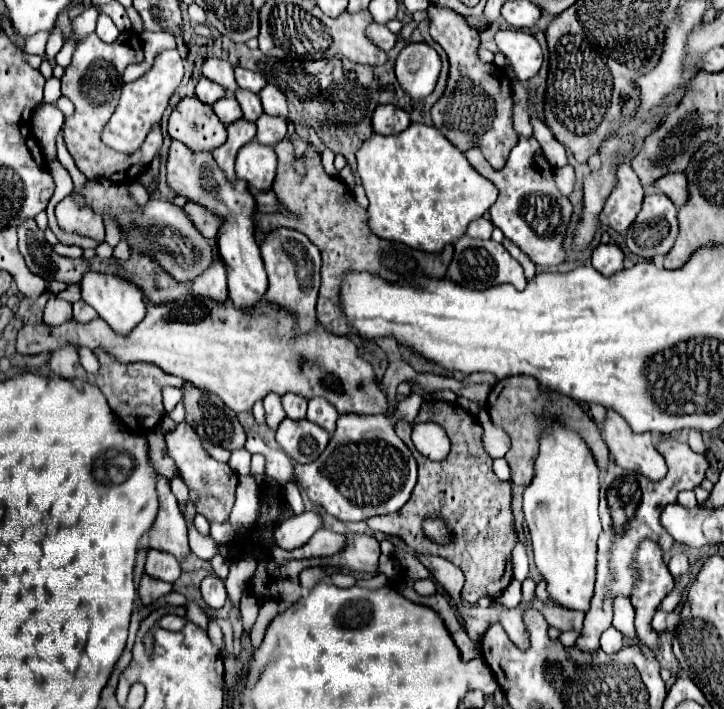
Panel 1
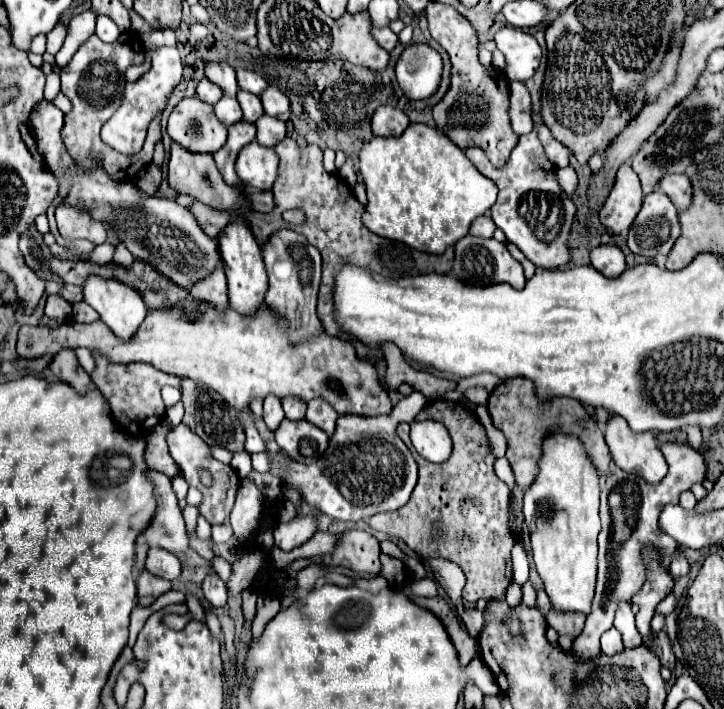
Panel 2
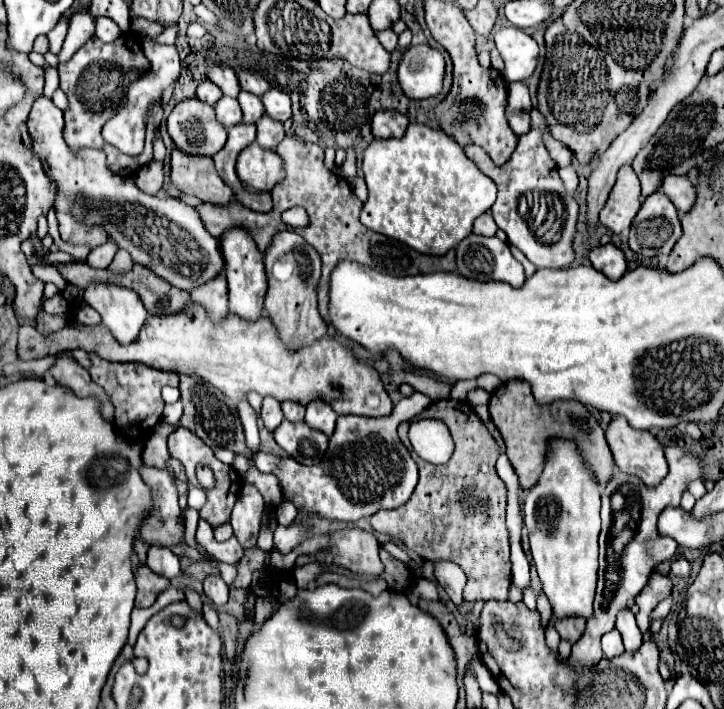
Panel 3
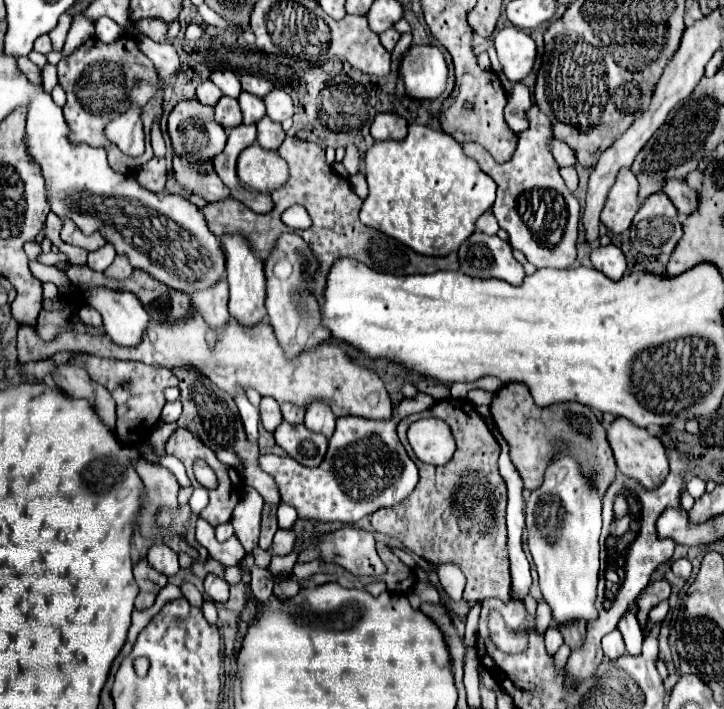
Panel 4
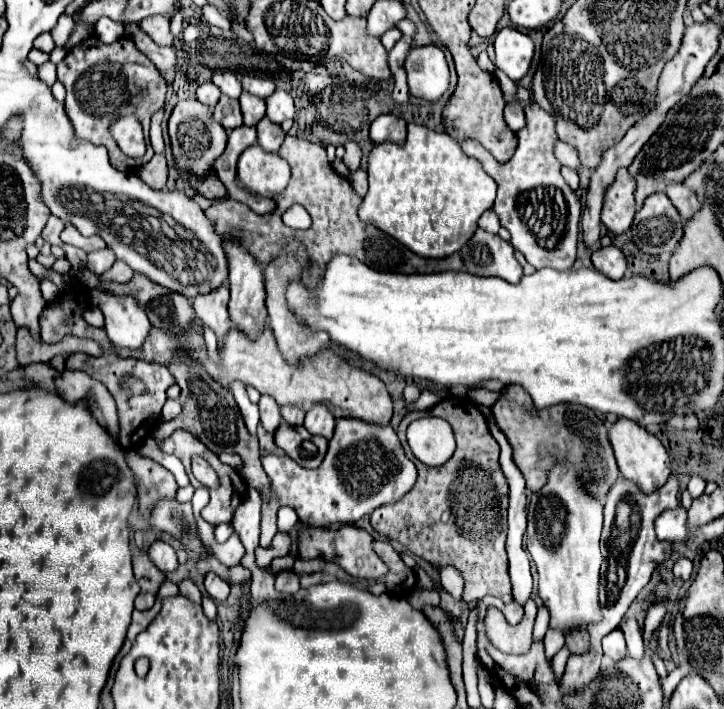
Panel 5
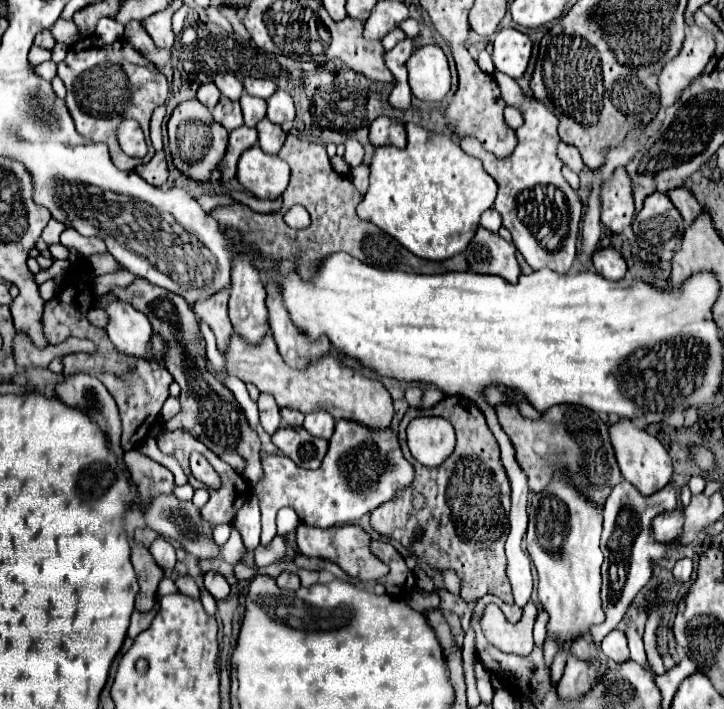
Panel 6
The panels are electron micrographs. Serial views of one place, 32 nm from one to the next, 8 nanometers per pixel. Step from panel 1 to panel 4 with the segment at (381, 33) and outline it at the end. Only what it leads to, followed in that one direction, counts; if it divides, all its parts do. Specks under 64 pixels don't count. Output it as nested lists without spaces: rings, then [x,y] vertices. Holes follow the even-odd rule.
[[[390,28],[388,32],[382,32],[382,34],[380,34],[380,42],[382,42],[382,46],[384,46],[388,52],[392,52],[392,48],[394,48],[396,42],[398,42],[398,38],[400,38],[400,32],[396,32],[394,28]]]

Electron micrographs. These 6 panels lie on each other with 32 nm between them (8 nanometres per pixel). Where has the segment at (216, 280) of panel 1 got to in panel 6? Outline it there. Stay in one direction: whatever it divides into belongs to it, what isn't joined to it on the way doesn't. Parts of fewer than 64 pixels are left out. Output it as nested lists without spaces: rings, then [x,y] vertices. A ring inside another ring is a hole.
[[[220,290],[208,300],[196,304],[196,316],[202,318],[214,332],[218,350],[224,354],[228,350],[228,340],[232,336],[232,324],[228,320],[228,290]]]

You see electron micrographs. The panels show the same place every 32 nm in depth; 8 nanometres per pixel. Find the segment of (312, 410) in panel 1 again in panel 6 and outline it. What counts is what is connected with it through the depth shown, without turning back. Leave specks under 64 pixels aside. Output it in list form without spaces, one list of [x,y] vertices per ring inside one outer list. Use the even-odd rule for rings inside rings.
[[[312,412],[312,414],[306,414],[306,420],[304,420],[304,428],[316,436],[316,438],[324,438],[324,440],[330,440],[332,432],[334,432],[334,418],[328,416],[328,412]]]

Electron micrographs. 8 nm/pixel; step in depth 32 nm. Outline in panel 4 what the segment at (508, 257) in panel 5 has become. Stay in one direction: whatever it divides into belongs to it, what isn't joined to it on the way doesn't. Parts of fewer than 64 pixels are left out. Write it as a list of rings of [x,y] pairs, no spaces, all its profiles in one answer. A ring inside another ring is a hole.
[[[476,230],[458,250],[460,272],[476,278],[500,278],[508,284],[522,284],[524,268],[512,256],[512,246],[498,236]]]

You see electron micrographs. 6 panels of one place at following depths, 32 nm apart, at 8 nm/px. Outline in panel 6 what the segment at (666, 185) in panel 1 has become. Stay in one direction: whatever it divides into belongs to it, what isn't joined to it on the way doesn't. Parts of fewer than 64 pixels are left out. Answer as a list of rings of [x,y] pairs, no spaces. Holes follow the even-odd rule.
[[[684,186],[672,188],[672,192],[668,192],[668,196],[672,198],[672,204],[680,210],[686,226],[690,226],[696,220],[696,216],[702,212],[702,206],[694,198],[694,194],[688,192],[688,188],[684,188]]]

